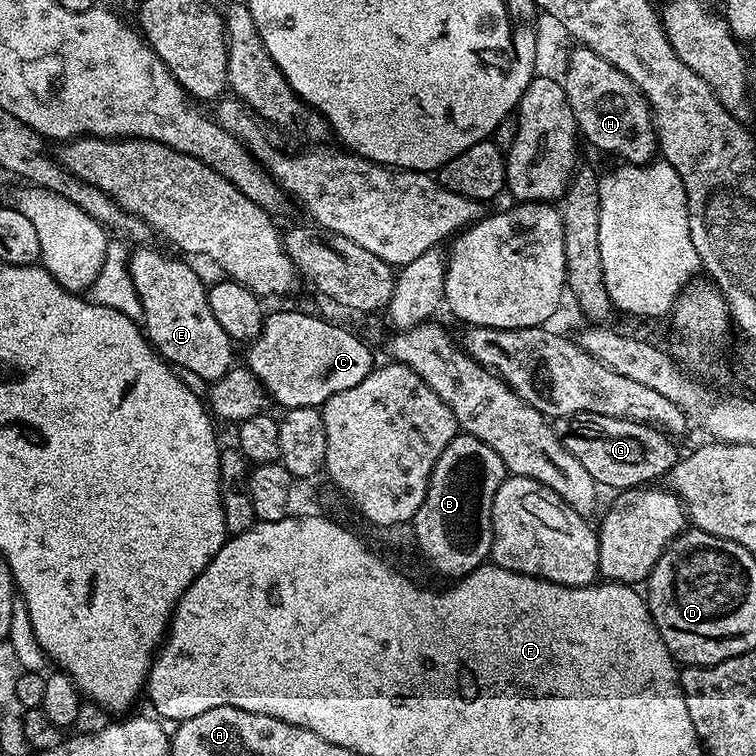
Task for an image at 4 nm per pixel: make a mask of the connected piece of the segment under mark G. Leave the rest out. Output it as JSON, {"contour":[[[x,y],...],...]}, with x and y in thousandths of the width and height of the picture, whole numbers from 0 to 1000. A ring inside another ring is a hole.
{"contour":[[[767,545],[763,550],[737,550],[733,556],[735,578],[775,616],[780,632],[788,635],[790,642],[813,648],[828,646],[844,646],[848,643],[861,642],[872,632],[882,631],[888,619],[894,615],[897,599],[894,599],[896,583],[885,577],[873,566],[866,566],[858,561],[845,561],[837,556],[819,556],[817,553],[802,553],[796,548],[780,548],[779,545]]]}

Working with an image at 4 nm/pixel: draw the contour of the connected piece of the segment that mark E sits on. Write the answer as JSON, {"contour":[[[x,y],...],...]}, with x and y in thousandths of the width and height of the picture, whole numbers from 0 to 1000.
{"contour":[[[185,325],[169,340],[169,356],[177,368],[177,384],[188,394],[189,438],[200,456],[234,488],[257,489],[262,500],[279,505],[294,500],[310,485],[310,452],[294,437],[278,410],[275,381],[265,365],[237,337],[221,339],[202,325]]]}

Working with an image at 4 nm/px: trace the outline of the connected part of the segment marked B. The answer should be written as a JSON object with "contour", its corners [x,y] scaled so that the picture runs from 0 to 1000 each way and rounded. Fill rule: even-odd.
{"contour":[[[604,577],[585,595],[566,634],[563,659],[542,690],[556,730],[583,757],[597,765],[612,765],[634,751],[651,734],[651,665],[659,643],[673,628],[672,619],[632,579]]]}

